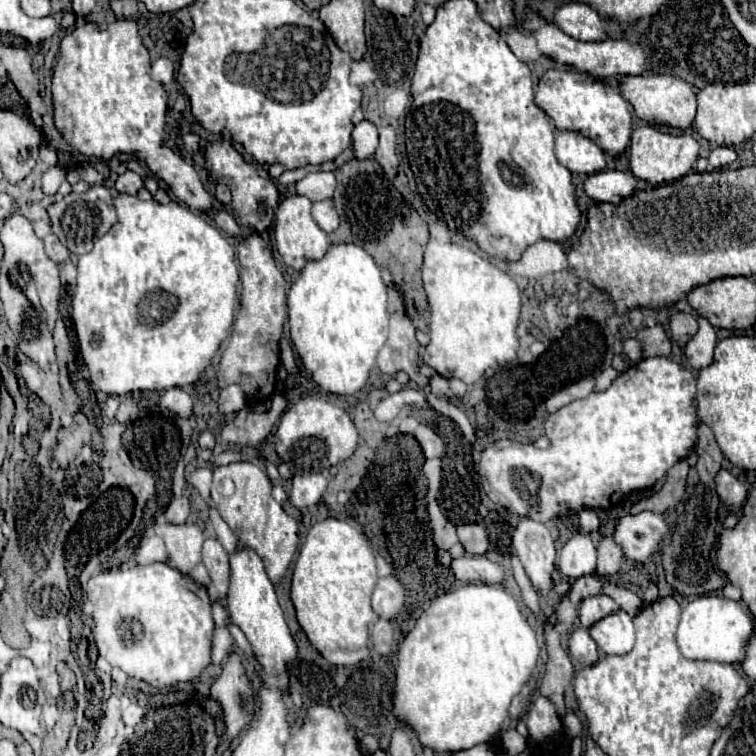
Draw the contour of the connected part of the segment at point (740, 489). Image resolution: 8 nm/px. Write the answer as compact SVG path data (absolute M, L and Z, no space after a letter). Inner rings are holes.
M720 470L718 476L716 476L716 482L718 482L718 494L720 498L734 510L734 512L740 512L746 504L746 498L748 498L748 490L746 486L734 478L728 470Z

